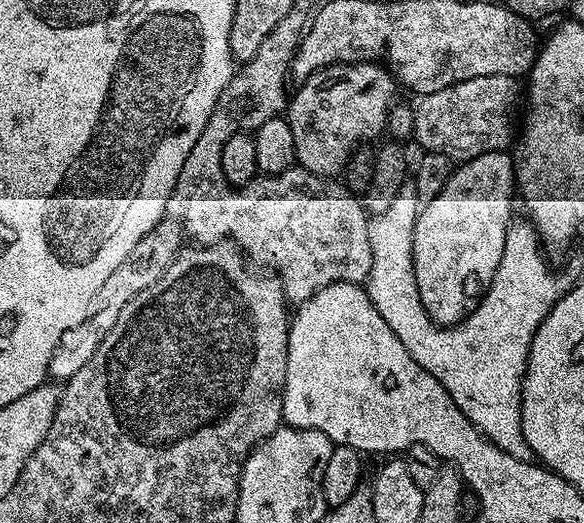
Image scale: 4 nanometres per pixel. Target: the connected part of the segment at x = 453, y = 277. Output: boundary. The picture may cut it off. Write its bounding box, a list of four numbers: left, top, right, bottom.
[412,150,514,327]

